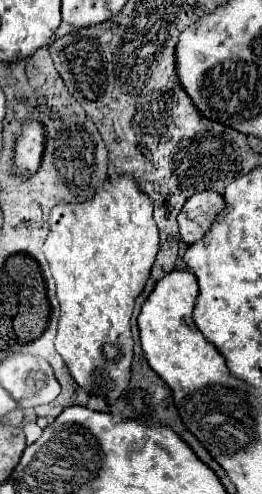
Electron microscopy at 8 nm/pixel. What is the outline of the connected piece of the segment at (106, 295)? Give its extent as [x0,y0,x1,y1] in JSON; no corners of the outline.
[43,177,159,405]

